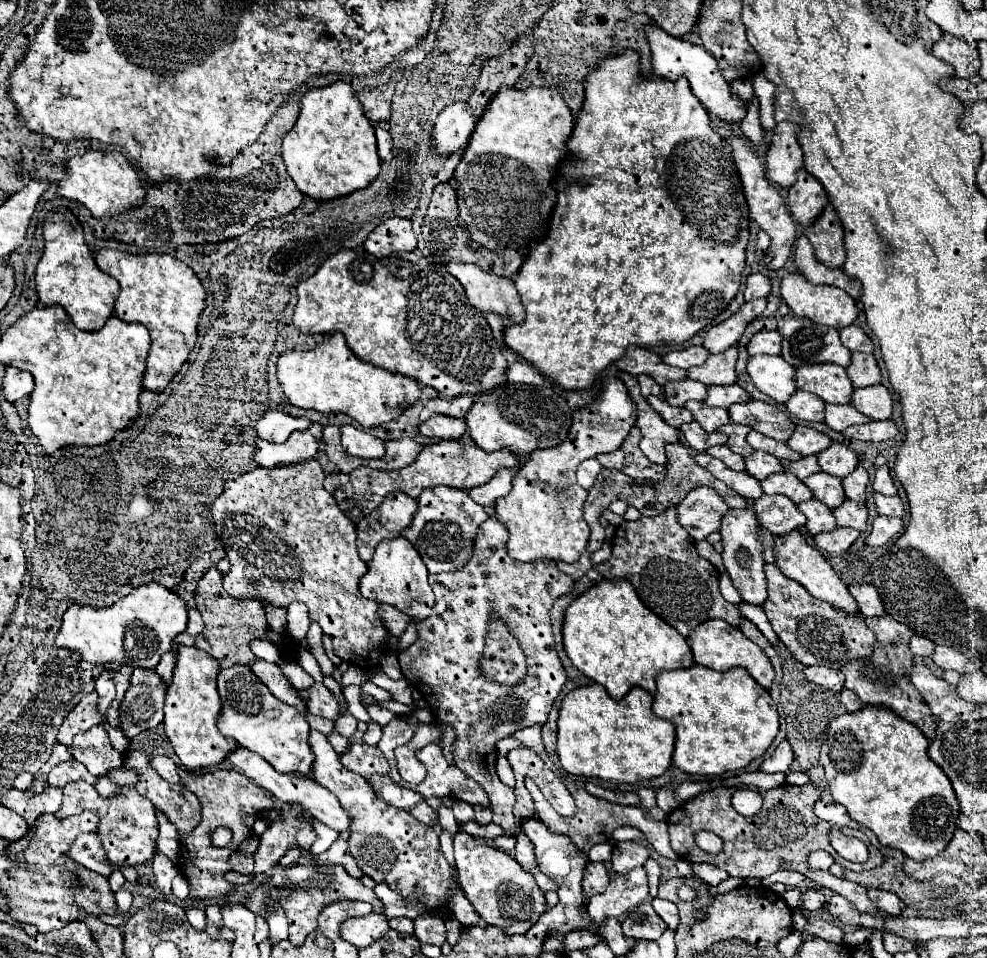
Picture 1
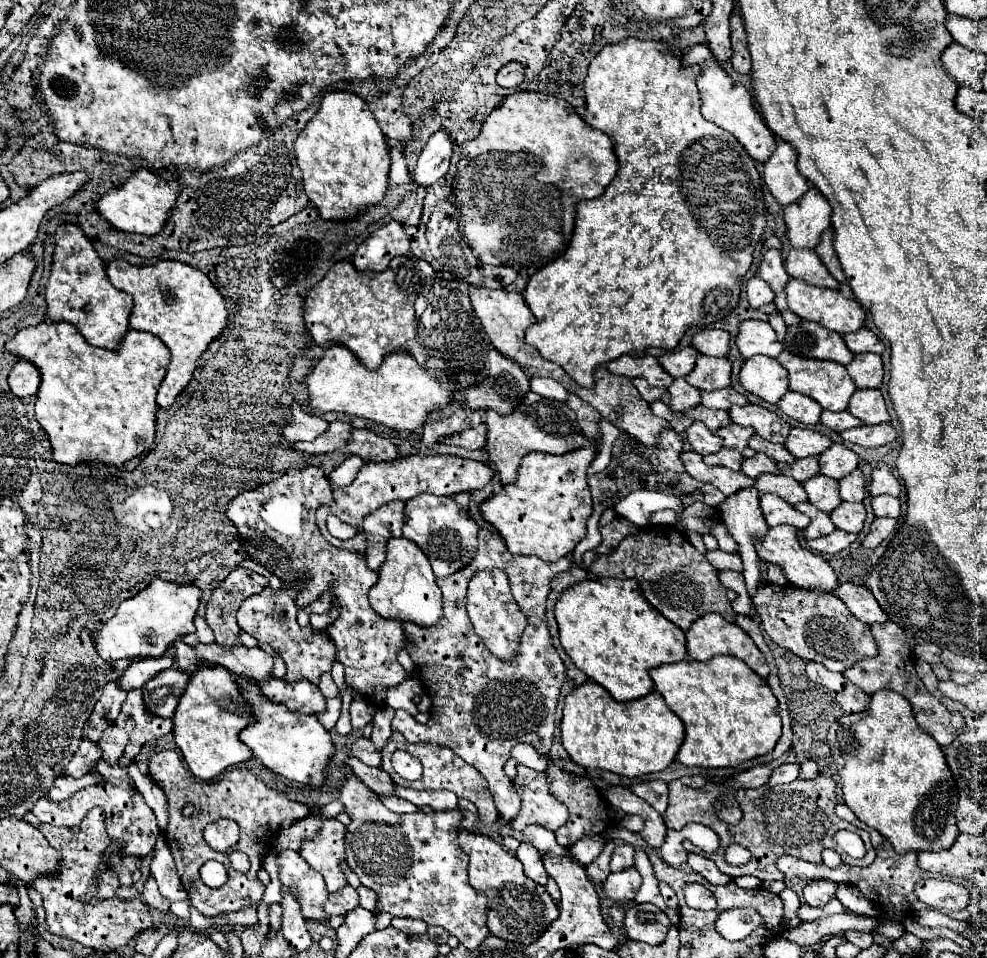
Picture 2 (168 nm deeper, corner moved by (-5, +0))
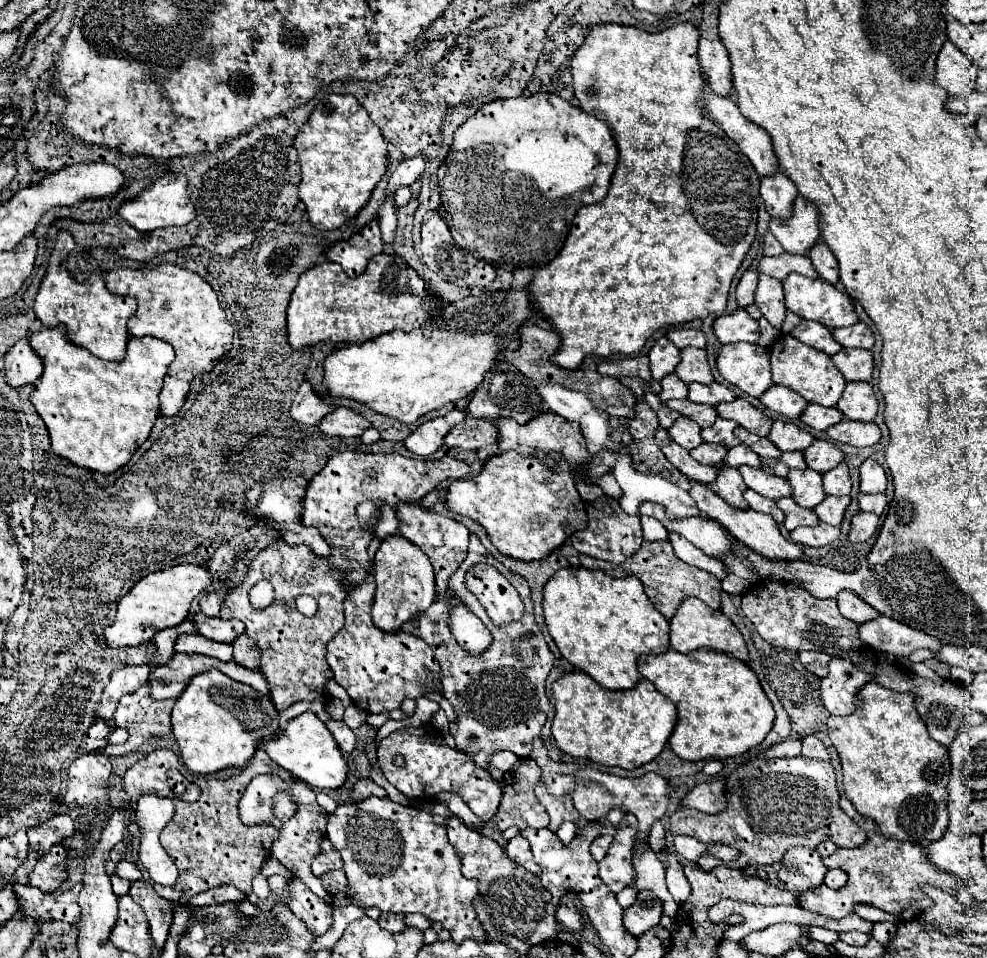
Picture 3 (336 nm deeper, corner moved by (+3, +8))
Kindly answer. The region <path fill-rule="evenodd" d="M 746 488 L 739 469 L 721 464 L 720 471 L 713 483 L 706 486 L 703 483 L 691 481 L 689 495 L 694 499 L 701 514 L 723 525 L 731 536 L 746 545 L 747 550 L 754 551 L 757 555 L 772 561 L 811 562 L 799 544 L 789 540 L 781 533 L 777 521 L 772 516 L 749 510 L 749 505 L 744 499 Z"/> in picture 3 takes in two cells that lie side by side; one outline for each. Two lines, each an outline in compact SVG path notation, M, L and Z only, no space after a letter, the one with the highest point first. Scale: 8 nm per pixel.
M721 464L716 480L713 480L713 483L708 484L707 487L732 507L749 510L749 505L744 499L747 486L739 469Z
M691 481L689 495L694 499L701 514L723 525L731 536L734 536L736 540L746 545L747 550L754 551L757 555L761 555L772 561L811 562L811 559L802 551L799 544L789 540L787 536L781 533L780 529L778 529L777 521L775 521L772 516L761 514L757 511L736 509L726 503L724 499L721 499L719 495L716 495L709 487L700 482Z

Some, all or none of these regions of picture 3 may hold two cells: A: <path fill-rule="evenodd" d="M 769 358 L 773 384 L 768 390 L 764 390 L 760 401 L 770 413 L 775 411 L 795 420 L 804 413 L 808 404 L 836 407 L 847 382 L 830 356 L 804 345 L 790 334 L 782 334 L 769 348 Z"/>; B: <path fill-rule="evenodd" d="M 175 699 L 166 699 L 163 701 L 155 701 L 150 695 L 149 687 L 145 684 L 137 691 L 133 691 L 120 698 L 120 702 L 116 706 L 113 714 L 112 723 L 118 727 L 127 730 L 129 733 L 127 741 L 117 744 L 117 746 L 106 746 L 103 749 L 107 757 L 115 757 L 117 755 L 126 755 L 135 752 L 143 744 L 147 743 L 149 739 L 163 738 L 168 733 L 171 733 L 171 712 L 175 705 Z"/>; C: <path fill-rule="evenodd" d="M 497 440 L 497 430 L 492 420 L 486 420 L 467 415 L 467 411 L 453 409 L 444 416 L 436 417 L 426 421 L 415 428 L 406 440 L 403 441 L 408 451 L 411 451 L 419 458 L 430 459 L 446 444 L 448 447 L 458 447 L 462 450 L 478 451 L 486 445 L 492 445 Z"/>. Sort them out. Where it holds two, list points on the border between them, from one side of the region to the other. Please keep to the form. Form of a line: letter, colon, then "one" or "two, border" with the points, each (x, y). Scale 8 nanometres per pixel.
A: two, border (773, 384), (791, 388), (808, 403)
B: one
C: two, border (466, 413), (461, 421), (443, 437), (443, 443)

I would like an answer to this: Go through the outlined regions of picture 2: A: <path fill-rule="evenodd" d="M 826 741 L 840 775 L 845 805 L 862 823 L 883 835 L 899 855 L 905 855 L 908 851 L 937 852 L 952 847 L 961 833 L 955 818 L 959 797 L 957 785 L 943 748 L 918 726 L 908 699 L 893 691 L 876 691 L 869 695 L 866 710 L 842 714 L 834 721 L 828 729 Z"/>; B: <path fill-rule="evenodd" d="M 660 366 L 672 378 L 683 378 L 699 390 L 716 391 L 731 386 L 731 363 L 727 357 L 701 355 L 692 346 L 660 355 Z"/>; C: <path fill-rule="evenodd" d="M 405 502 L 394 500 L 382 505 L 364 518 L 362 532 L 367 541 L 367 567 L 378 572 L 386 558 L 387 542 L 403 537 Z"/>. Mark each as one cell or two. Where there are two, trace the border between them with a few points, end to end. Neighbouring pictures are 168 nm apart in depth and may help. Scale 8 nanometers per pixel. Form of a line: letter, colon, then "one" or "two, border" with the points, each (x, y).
A: one
B: two, border (698, 353), (693, 369), (683, 378)
C: one

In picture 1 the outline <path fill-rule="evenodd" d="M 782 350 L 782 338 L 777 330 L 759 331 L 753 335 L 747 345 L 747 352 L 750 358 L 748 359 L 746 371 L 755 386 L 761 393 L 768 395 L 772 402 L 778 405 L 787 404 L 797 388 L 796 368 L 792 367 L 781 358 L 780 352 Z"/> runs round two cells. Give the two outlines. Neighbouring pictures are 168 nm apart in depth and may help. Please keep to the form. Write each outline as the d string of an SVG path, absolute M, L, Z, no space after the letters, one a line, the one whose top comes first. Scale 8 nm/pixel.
M777 330L759 331L753 335L747 345L750 357L759 354L778 356L782 350L782 338Z
M780 354L750 357L746 369L757 389L778 405L787 404L798 390L796 368L784 361Z

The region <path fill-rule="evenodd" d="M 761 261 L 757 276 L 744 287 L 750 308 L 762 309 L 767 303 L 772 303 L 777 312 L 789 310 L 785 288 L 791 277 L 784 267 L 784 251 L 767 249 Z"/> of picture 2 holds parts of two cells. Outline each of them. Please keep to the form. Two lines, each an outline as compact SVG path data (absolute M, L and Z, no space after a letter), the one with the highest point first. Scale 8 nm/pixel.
M767 249L761 257L761 261L757 276L760 276L760 279L763 279L775 294L774 300L772 300L775 311L784 312L789 310L785 288L791 277L786 273L784 267L784 251Z
M760 276L752 277L744 287L747 301L751 309L762 309L767 303L772 303L775 294Z

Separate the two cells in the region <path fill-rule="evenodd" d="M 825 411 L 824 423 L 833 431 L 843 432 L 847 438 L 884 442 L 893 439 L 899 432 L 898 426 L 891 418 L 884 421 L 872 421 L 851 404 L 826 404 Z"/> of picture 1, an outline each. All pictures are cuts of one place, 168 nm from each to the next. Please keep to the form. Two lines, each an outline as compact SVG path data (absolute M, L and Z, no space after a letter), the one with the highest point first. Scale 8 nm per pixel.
M826 404L825 411L824 423L833 431L843 432L851 425L862 425L871 421L867 415L857 411L856 407L851 404Z
M890 418L884 421L871 420L862 425L851 425L844 429L843 434L847 438L860 441L884 442L893 439L898 432L898 426Z

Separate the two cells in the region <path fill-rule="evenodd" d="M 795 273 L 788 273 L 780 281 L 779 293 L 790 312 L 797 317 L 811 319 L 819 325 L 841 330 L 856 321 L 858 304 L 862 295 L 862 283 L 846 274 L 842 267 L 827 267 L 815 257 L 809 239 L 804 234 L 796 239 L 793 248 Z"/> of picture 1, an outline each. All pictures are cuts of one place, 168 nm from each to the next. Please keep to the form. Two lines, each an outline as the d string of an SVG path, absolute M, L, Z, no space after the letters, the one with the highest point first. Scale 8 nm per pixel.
M804 234L796 239L793 248L793 257L797 270L814 285L831 285L847 291L853 299L860 301L862 283L846 274L842 267L827 267L815 257L814 250L809 244L809 239Z
M799 270L788 273L781 279L779 293L795 316L811 319L819 325L835 327L837 330L854 324L859 314L859 301L853 299L847 291L831 285L814 285Z

